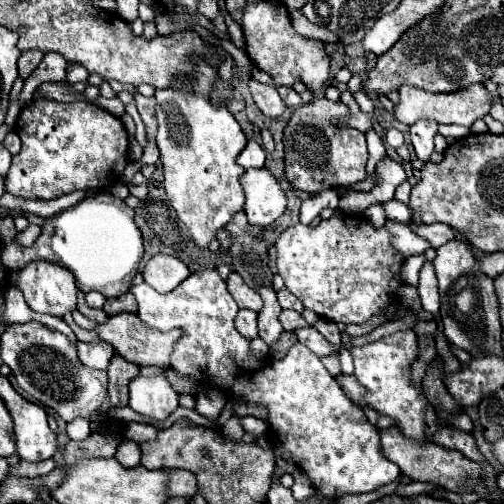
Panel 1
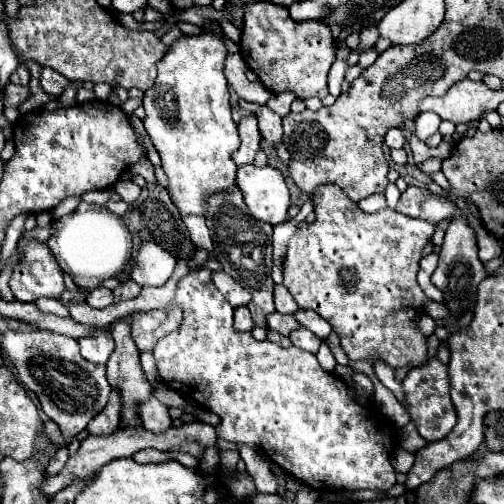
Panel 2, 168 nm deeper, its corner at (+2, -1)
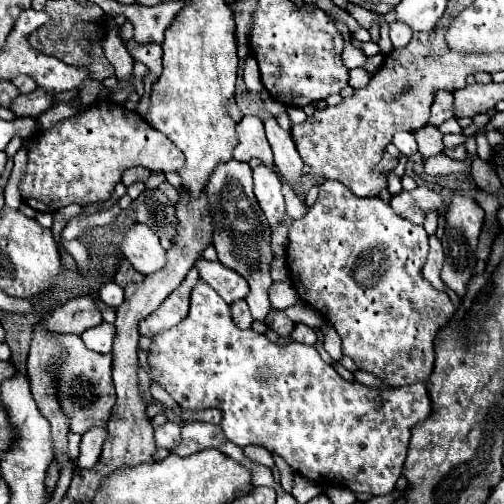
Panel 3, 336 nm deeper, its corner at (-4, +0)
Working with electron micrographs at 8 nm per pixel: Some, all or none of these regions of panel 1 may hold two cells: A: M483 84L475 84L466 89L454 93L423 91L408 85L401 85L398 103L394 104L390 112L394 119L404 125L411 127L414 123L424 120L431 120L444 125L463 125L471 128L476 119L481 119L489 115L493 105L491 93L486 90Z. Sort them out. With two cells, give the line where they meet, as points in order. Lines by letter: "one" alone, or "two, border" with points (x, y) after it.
A: one

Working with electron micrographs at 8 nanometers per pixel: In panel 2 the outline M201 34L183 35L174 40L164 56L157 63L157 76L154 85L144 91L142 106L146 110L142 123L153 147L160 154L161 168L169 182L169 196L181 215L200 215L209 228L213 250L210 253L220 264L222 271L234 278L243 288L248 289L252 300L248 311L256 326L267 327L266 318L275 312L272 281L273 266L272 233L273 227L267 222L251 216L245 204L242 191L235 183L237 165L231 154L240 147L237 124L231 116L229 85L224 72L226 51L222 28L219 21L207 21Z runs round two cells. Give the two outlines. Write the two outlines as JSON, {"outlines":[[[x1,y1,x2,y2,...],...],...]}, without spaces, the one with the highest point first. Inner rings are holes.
{"outlines":[[[207,21,201,34,183,35,174,40,157,63,154,85,144,91,142,106,146,110,142,123,153,147,160,154,161,168,169,182,169,196,181,215,205,216,205,199,217,192,224,192,236,180,237,165,231,154,240,147,237,124,231,116,229,85,224,72,226,51,219,21]],[[233,183,233,186,224,192,209,195,205,203,207,203,207,208,203,218,205,218,213,243,210,254,222,264,223,272,234,278,243,288,248,289,252,300,247,307,252,320,256,326,267,327,266,318,275,312,273,300,275,282,271,278,273,227,251,216,237,183]]]}

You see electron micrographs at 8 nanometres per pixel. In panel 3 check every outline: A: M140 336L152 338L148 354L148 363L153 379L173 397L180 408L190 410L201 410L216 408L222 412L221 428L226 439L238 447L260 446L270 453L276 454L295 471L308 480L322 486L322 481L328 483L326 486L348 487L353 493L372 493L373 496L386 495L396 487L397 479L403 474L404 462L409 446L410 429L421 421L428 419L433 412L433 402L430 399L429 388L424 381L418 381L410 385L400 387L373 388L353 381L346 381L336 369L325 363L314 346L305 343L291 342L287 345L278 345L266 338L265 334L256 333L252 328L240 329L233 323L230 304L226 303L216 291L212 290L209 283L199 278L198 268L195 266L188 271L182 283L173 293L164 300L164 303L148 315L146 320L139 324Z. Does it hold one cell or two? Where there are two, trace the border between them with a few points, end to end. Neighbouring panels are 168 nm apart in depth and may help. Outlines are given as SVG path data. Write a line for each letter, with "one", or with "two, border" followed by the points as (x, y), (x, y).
A: two, border (199, 278), (191, 288), (186, 316), (175, 326), (161, 330), (152, 338)

